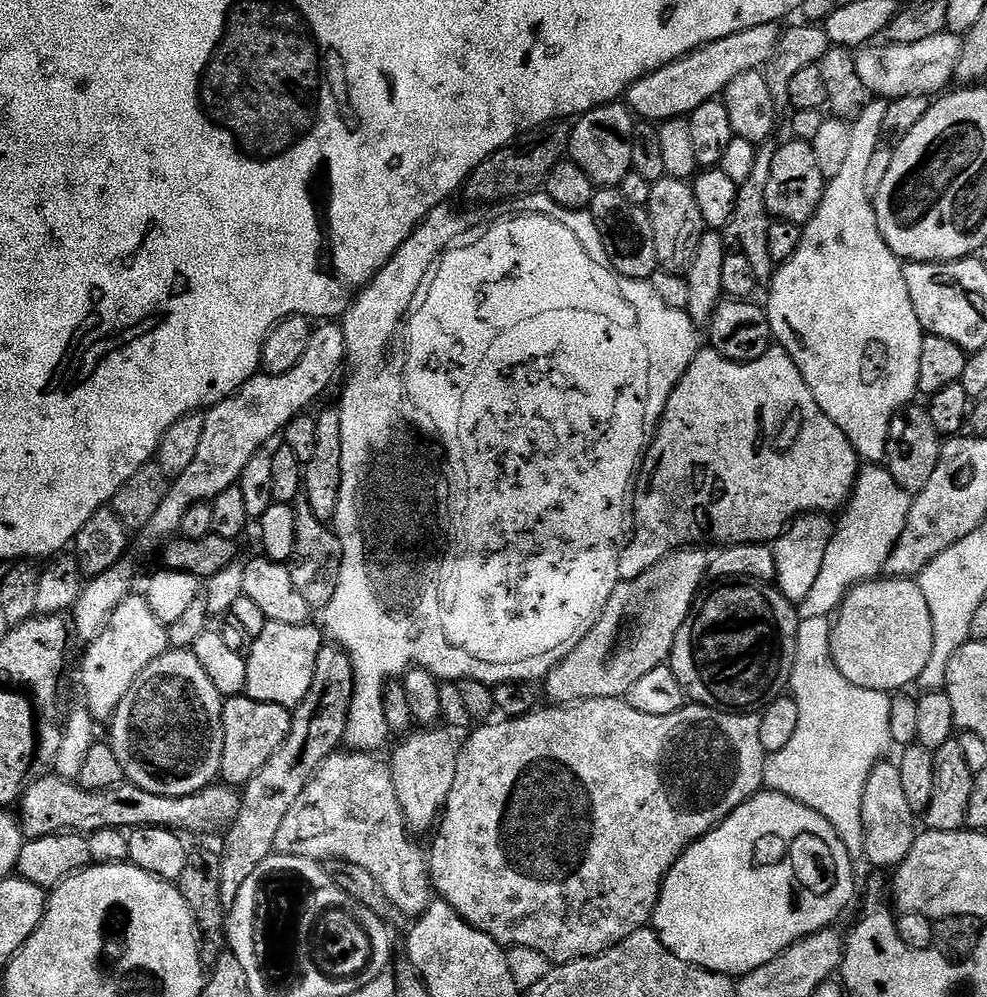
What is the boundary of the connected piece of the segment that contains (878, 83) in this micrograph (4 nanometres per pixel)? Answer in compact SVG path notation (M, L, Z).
M945 30L942 34L934 34L934 38L925 38L923 42L888 42L885 45L885 48L865 46L855 53L858 78L862 78L866 90L873 97L888 102L910 94L932 98L943 93L949 87L948 83L953 83L962 47L961 37L957 33Z

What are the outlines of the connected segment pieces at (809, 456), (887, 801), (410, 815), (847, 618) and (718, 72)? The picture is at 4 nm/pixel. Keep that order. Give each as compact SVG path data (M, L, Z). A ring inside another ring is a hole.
M773 346L762 358L758 358L749 364L735 364L734 361L720 356L711 350L700 350L689 368L679 382L673 393L670 394L669 401L666 402L664 416L660 420L660 427L656 430L656 435L652 437L651 444L642 461L642 467L638 473L638 483L634 488L634 528L630 539L625 543L620 554L620 578L621 580L633 580L638 578L650 566L662 562L670 553L675 552L693 542L704 542L700 540L717 540L717 545L731 546L733 544L762 544L775 541L777 536L784 533L785 528L798 516L803 516L810 512L821 514L832 514L843 509L854 495L854 489L858 483L858 477L862 471L862 461L856 455L854 446L838 430L830 418L818 406L810 386L802 378L798 366L790 358L790 354L779 346Z
M881 762L870 774L866 790L862 794L862 826L864 827L863 859L869 860L876 868L899 868L901 862L910 854L918 835L917 813L910 810L902 787L902 774L895 763Z
M440 726L413 730L397 743L400 745L392 752L390 771L394 794L398 794L398 806L402 806L402 814L413 833L431 833L437 827L444 807L448 805L450 790L454 790L454 774L458 774L460 748L452 741L451 735L451 731Z
M877 578L853 588L840 605L832 624L832 657L842 670L846 682L862 686L866 690L878 690L889 694L899 693L907 684L915 685L920 679L926 662L930 662L934 650L934 622L931 621L930 607L912 578Z
M779 23L763 24L762 26L750 26L750 30L742 30L738 34L730 34L730 38L722 38L718 42L705 44L703 48L697 48L689 56L670 62L658 71L651 72L638 82L634 82L627 90L626 103L629 109L644 122L663 122L687 118L707 100L717 99L728 89L730 82L734 82L734 78L742 78L742 74L747 72L759 72L768 65L778 50L781 35L782 28Z

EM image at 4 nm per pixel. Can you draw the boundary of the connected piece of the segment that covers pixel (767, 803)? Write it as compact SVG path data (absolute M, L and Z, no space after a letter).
M761 790L745 804L738 806L738 810L730 813L717 828L711 828L701 840L695 840L678 857L676 865L668 871L668 876L664 879L650 924L658 934L662 946L666 946L670 954L682 958L682 962L690 962L711 972L721 972L723 976L739 978L750 974L750 970L758 970L758 966L766 966L766 962L778 958L778 954L782 954L799 940L805 940L807 936L837 923L835 920L847 910L848 903L856 896L856 868L852 864L855 864L854 858L850 850L846 850L846 842L842 842L838 830L834 830L834 826L830 826L830 822L826 822L826 818L822 818L818 810L810 810L810 806L777 792Z

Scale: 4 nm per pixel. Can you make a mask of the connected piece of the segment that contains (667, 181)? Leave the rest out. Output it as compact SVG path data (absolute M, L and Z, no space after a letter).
M665 176L663 180L653 183L646 207L654 226L654 246L658 246L660 268L665 272L686 274L694 262L694 254L698 254L698 242L702 242L706 231L702 209L698 206L698 198L694 198L692 184Z

